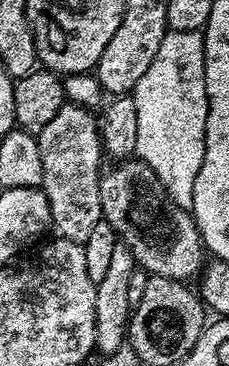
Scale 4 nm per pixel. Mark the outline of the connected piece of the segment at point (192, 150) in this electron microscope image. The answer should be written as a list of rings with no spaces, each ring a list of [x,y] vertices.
[[[167,31],[162,38],[162,42],[158,46],[158,54],[154,58],[154,62],[150,62],[150,70],[146,70],[146,74],[142,74],[142,82],[138,82],[134,93],[136,101],[136,109],[138,110],[138,142],[136,143],[136,156],[146,166],[150,166],[150,170],[154,170],[154,174],[158,174],[158,182],[162,182],[162,186],[166,186],[166,194],[170,194],[170,198],[174,198],[174,202],[178,202],[178,206],[191,209],[194,202],[194,178],[198,178],[198,170],[202,170],[202,158],[206,154],[206,118],[208,117],[208,95],[206,94],[206,66],[204,65],[204,33],[199,32],[174,32]]]

